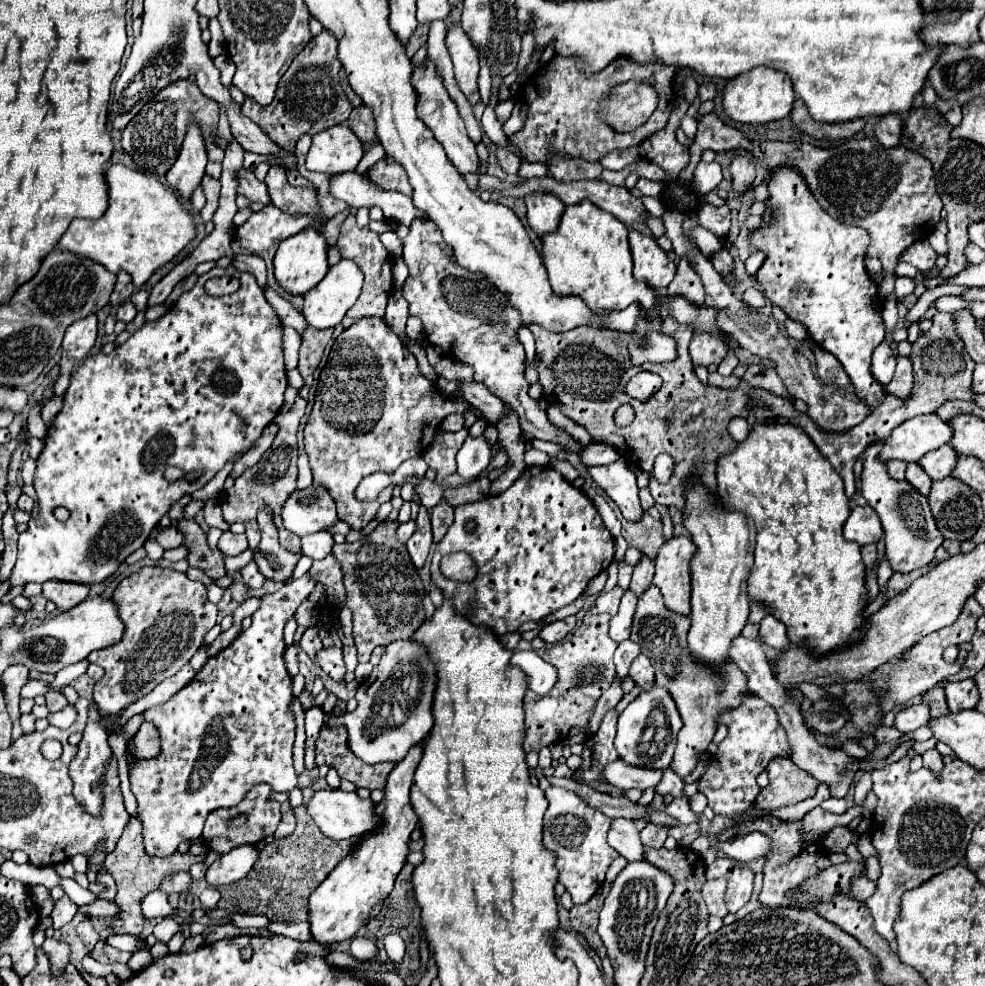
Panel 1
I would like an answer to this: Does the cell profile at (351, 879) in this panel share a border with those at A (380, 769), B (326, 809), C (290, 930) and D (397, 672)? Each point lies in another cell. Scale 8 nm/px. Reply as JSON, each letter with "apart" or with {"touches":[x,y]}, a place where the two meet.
{"A":{"touches":[388,775]},"B":{"touches":[376,827]},"C":{"touches":[310,931]},"D":{"touches":[408,751]}}

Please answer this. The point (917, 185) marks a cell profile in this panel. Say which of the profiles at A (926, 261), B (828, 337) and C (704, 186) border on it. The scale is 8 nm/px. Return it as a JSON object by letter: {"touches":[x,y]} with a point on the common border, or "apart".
{"A":{"touches":[910,245]},"B":{"touches":[822,207]},"C":{"touches":[694,171]}}

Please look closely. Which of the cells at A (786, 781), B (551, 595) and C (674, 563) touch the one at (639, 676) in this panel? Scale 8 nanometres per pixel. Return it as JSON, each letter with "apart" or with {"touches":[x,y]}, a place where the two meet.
{"A":"apart","B":"apart","C":"apart"}

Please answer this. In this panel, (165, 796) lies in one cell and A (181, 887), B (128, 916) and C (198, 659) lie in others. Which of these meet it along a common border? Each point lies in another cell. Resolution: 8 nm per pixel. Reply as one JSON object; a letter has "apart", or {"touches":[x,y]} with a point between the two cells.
{"A":"apart","B":{"touches":[143,844]},"C":{"touches":[203,666]}}

